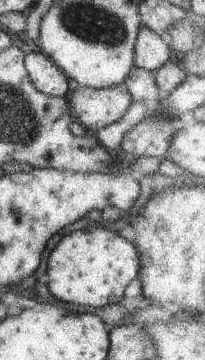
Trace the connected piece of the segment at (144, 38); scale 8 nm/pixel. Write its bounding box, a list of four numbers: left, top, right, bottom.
[134,27,174,73]

